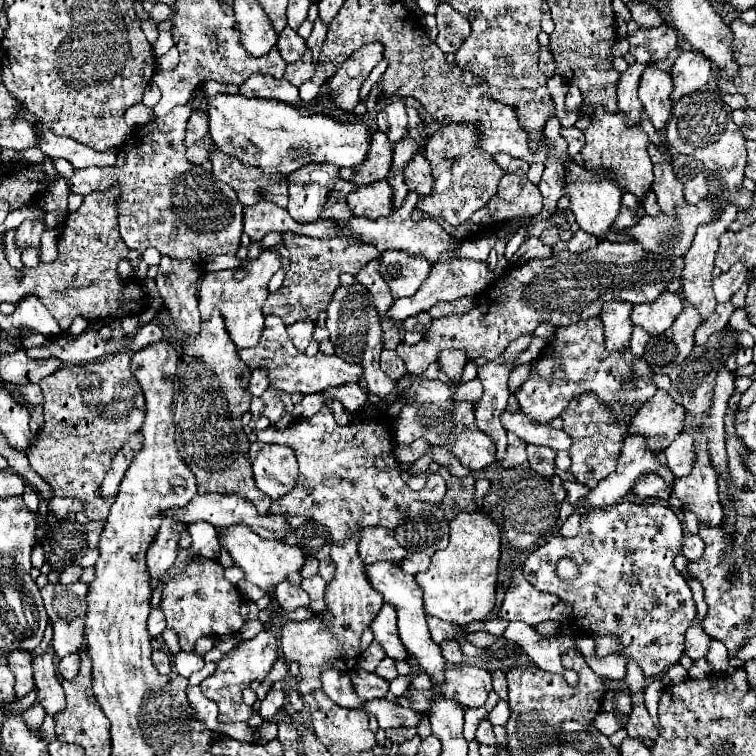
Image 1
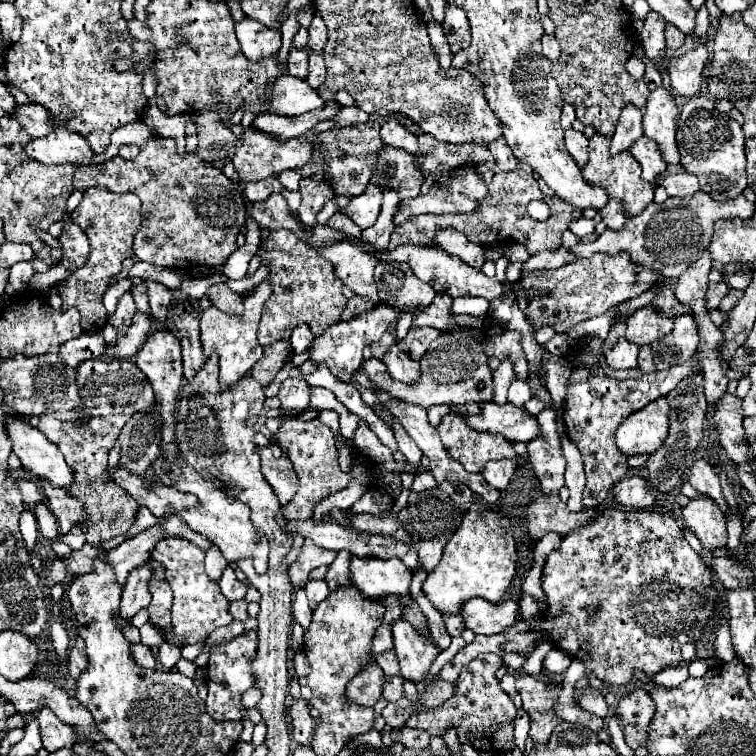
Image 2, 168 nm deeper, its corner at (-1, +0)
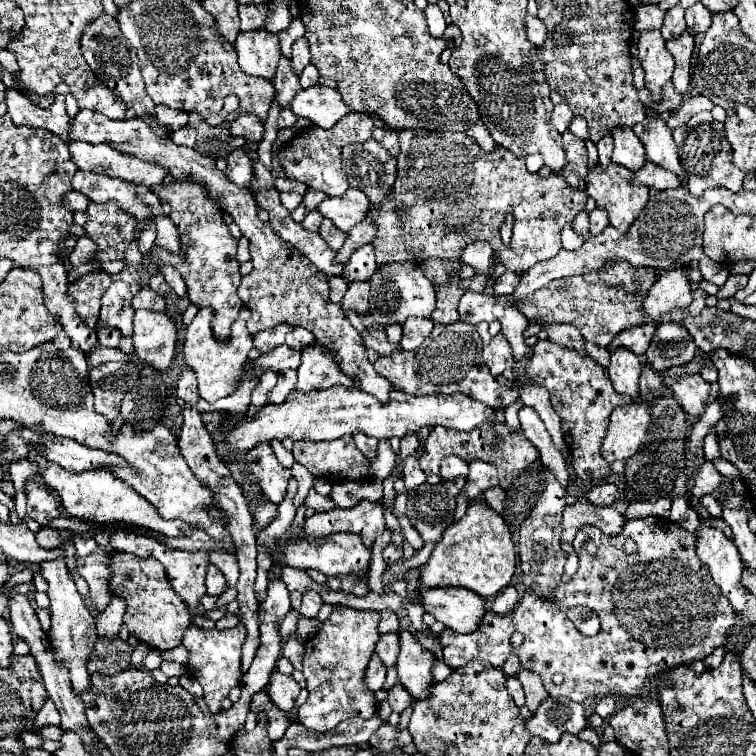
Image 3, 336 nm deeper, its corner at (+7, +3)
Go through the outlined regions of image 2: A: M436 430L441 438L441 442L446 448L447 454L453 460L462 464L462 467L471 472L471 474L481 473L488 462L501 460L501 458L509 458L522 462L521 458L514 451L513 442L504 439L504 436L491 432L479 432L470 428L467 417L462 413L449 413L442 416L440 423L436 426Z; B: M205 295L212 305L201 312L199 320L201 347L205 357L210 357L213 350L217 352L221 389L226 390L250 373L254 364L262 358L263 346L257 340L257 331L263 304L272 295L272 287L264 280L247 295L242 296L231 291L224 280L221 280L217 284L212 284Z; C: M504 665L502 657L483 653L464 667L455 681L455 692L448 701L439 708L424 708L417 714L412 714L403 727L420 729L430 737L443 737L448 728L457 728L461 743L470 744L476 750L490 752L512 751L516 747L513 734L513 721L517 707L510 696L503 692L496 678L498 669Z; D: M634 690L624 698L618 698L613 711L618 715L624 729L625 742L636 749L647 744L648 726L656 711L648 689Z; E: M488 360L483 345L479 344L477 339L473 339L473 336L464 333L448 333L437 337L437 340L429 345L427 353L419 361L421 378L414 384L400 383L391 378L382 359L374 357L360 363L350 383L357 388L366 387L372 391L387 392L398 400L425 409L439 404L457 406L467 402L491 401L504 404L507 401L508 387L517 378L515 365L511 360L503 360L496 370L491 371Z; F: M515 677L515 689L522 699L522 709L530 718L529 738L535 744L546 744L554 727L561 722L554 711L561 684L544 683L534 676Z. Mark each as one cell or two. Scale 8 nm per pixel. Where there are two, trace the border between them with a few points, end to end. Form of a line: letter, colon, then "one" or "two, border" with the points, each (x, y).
A: one
B: two, border (243, 296), (242, 312), (238, 314), (229, 313), (212, 305)
C: one
D: one
E: two, border (492, 371), (492, 386), (491, 401)
F: one

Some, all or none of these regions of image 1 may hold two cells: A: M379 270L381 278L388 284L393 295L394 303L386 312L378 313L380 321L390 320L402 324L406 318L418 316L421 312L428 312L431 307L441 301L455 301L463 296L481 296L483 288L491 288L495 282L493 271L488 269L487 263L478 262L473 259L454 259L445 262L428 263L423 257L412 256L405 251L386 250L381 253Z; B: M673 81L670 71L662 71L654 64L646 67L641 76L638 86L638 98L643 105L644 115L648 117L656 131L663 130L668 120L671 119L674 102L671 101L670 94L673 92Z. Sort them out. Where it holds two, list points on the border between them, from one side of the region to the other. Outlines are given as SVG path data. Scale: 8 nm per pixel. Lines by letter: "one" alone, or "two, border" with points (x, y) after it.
A: two, border (432, 265), (424, 282), (412, 295), (399, 297), (394, 300)
B: one

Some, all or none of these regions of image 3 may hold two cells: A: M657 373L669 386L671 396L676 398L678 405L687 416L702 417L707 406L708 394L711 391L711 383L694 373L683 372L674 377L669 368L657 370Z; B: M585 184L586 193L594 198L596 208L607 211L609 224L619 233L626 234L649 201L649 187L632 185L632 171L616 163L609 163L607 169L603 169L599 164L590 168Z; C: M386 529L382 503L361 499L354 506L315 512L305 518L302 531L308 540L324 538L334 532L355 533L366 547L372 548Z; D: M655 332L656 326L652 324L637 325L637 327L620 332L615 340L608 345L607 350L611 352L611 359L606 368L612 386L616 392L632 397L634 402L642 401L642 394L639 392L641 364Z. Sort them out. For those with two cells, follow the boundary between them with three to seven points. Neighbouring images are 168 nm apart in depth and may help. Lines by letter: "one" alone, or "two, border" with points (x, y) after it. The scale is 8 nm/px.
A: one
B: one
C: one
D: two, border (611, 352), (622, 347), (634, 352), (642, 359)

